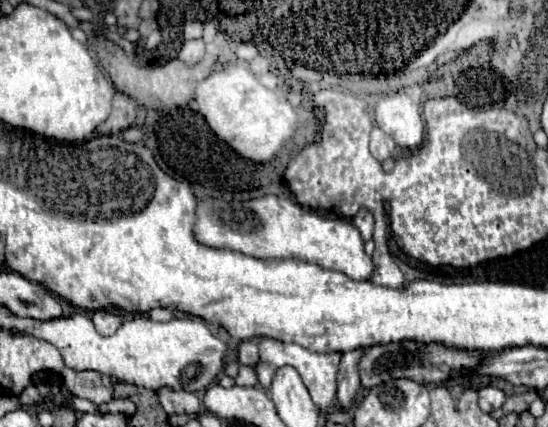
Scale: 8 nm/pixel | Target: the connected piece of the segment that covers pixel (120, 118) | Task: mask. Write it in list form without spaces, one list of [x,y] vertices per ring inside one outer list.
[[[118,92],[112,102],[112,114],[108,116],[106,122],[102,122],[96,128],[98,134],[120,134],[122,130],[130,128],[136,120],[136,110],[138,110],[138,104],[126,94]]]

